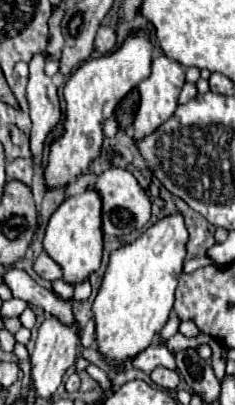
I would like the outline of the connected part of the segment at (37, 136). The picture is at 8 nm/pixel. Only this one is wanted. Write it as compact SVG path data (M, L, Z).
M36 55L30 61L30 79L28 79L28 103L32 117L32 133L30 133L30 149L40 159L42 145L46 135L56 127L62 117L60 101L56 85L44 73L44 55Z

